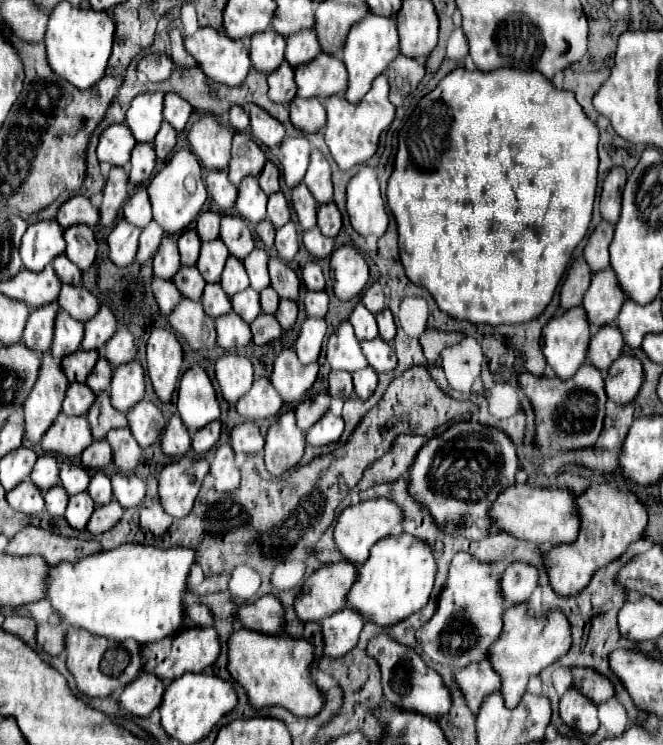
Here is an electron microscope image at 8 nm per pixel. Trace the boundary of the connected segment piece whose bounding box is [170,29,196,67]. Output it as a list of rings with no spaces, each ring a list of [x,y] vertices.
[[[172,29],[170,31],[170,39],[172,39],[172,51],[170,51],[172,61],[176,65],[180,65],[180,67],[194,67],[196,65],[196,59],[186,51],[184,37],[182,37],[180,29]]]

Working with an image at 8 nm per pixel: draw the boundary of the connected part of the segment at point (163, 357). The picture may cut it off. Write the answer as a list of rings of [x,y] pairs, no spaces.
[[[152,329],[148,339],[148,375],[160,401],[170,401],[182,371],[182,345],[170,329]]]

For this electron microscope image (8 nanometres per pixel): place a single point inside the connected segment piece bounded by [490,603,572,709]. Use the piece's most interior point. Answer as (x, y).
(529, 643)

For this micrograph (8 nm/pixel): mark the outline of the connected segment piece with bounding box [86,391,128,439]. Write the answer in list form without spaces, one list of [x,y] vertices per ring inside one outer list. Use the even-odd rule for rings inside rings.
[[[106,391],[98,393],[98,397],[96,397],[96,401],[94,401],[94,405],[86,417],[88,417],[88,423],[92,427],[94,439],[104,439],[110,429],[118,429],[118,427],[128,425],[126,415],[112,407],[110,395]]]

